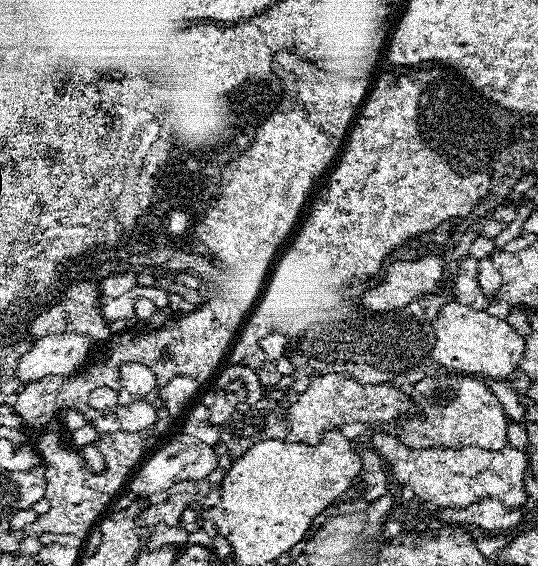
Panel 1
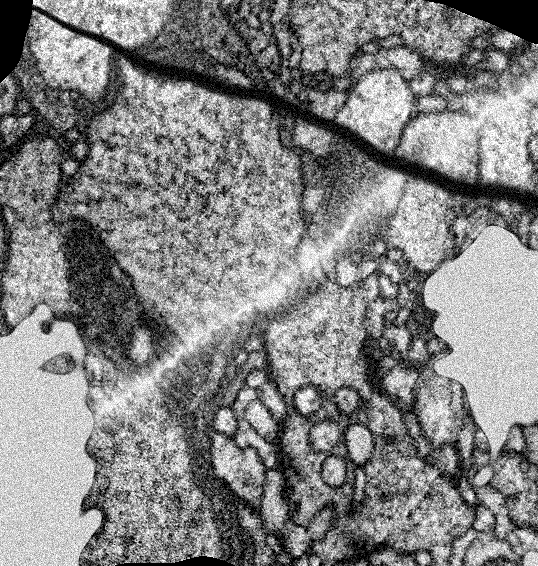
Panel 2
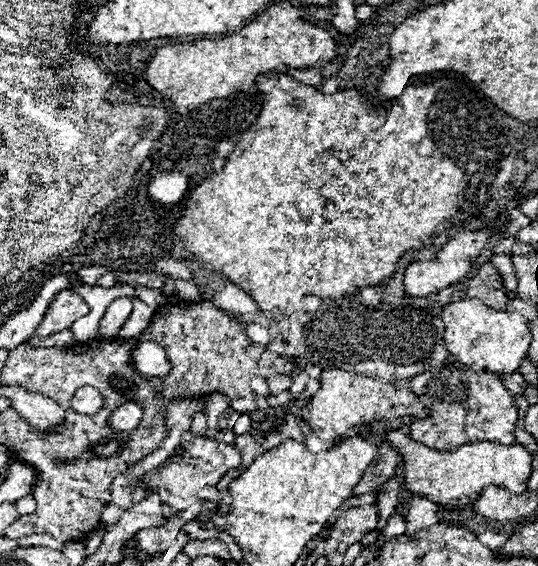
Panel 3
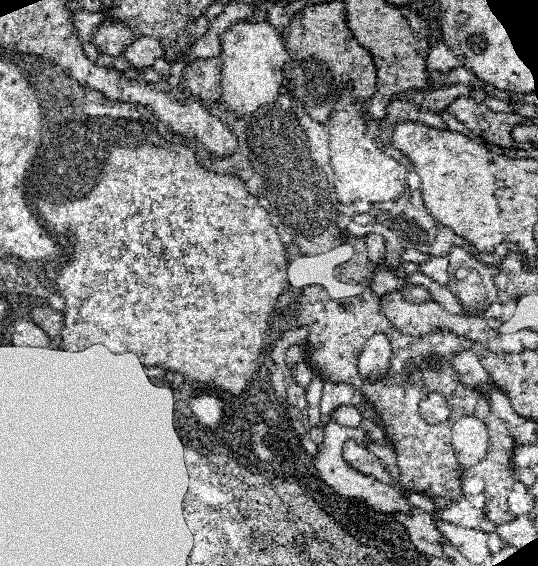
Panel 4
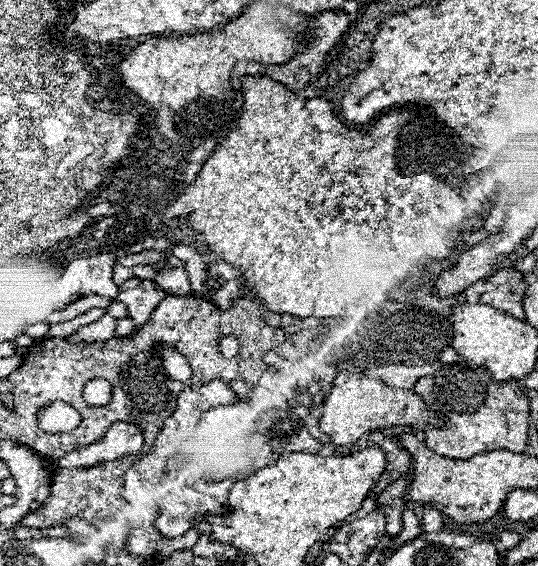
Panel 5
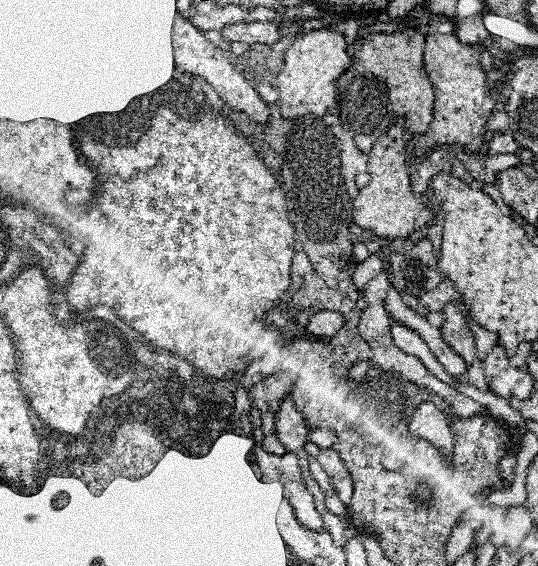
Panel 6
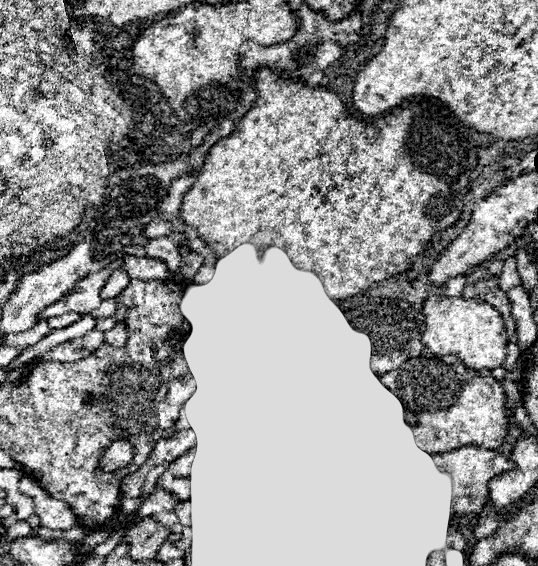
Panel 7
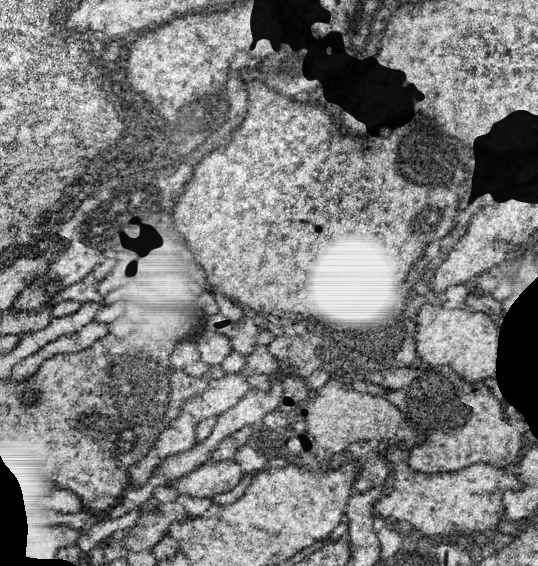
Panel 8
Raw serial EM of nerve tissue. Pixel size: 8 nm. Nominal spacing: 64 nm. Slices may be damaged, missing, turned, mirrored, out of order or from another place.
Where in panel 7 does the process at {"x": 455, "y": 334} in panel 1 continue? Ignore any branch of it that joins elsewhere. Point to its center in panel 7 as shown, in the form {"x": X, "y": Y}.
{"x": 477, "y": 334}

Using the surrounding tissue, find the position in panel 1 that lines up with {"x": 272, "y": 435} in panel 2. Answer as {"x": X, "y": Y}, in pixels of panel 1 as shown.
{"x": 122, "y": 327}

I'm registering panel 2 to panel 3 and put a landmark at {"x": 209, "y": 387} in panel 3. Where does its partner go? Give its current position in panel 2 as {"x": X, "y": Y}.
{"x": 352, "y": 349}

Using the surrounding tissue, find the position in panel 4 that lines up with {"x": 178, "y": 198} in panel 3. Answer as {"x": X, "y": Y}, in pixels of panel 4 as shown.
{"x": 212, "y": 398}

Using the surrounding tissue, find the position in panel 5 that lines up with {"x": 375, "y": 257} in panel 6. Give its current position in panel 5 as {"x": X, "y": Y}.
{"x": 300, "y": 385}

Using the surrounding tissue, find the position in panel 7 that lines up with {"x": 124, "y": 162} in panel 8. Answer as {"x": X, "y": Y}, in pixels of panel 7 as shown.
{"x": 129, "y": 152}

